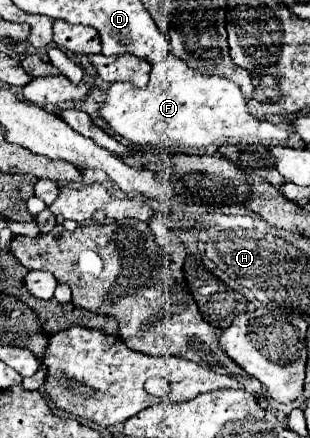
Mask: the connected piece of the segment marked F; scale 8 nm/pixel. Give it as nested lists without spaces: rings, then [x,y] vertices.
[[[169,52],[159,64],[153,64],[151,80],[147,88],[135,88],[127,82],[115,82],[107,90],[105,102],[99,106],[99,116],[111,126],[115,134],[129,140],[135,146],[141,148],[169,148],[169,146],[185,146],[203,150],[211,144],[225,144],[231,140],[231,144],[237,144],[241,140],[253,140],[253,142],[281,142],[289,138],[289,132],[275,126],[267,120],[257,120],[247,112],[247,102],[237,88],[227,78],[215,76],[215,74],[201,74],[187,64],[183,64],[181,58],[177,58],[173,52]]]

